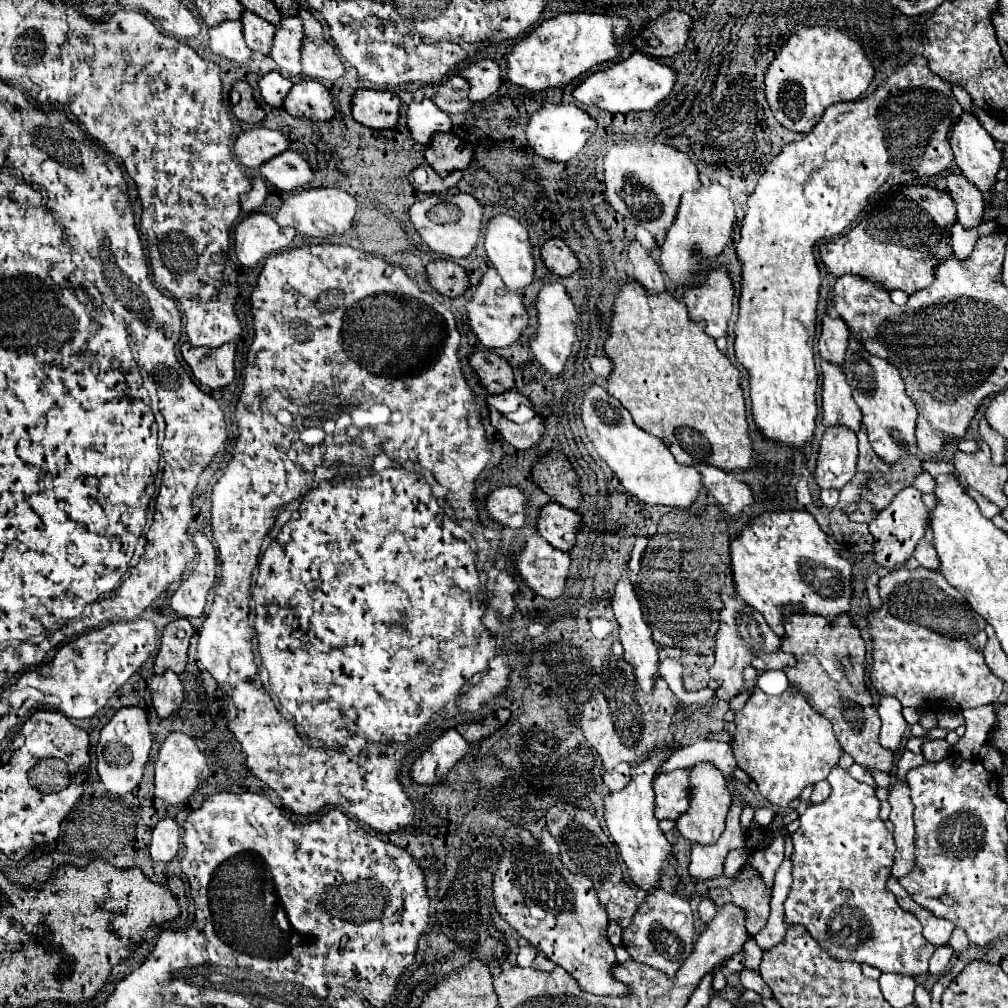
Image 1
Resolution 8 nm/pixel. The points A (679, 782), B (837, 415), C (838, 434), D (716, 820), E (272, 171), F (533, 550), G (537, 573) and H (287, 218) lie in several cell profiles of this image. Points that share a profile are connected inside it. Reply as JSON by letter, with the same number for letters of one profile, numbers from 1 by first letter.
{"A":1,"B":2,"C":3,"D":4,"E":5,"F":6,"G":6,"H":7}

